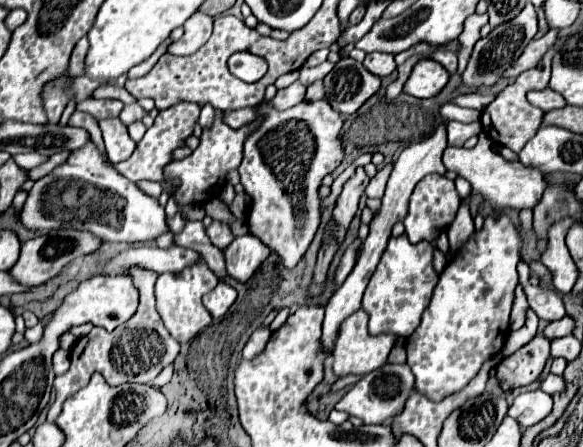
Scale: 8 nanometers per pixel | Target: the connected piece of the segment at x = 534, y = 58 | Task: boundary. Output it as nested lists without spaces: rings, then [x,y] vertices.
[[[549,30],[545,36],[541,36],[541,38],[537,38],[537,40],[531,40],[531,42],[525,46],[523,54],[511,64],[511,68],[507,68],[507,70],[501,74],[501,78],[515,78],[515,76],[519,76],[521,72],[531,70],[533,66],[537,66],[537,62],[543,58],[543,54],[555,44],[555,38],[557,38],[557,30]]]

